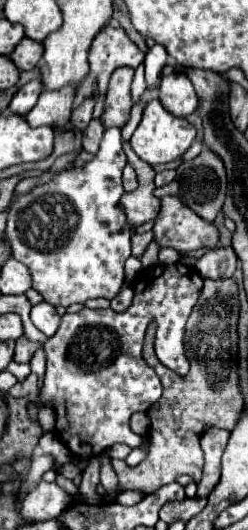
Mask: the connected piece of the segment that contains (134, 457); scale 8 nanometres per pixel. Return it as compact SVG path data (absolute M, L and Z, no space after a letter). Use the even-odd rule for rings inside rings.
M145 437L142 448L133 449L132 452L128 454L128 458L126 458L126 464L128 464L128 466L136 466L136 464L140 464L140 462L147 456L150 445L150 441L147 438L148 437Z

